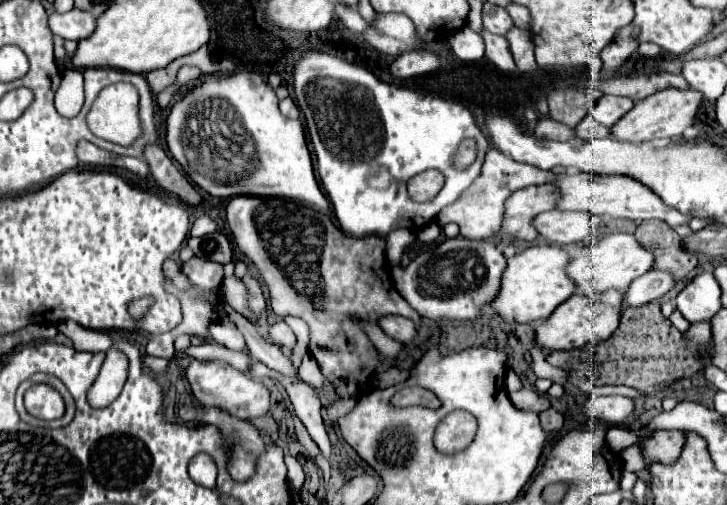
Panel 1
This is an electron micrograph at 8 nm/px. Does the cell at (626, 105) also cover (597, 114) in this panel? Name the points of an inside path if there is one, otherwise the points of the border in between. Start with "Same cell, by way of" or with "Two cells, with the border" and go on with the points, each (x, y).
Same cell, by way of (615, 101)

